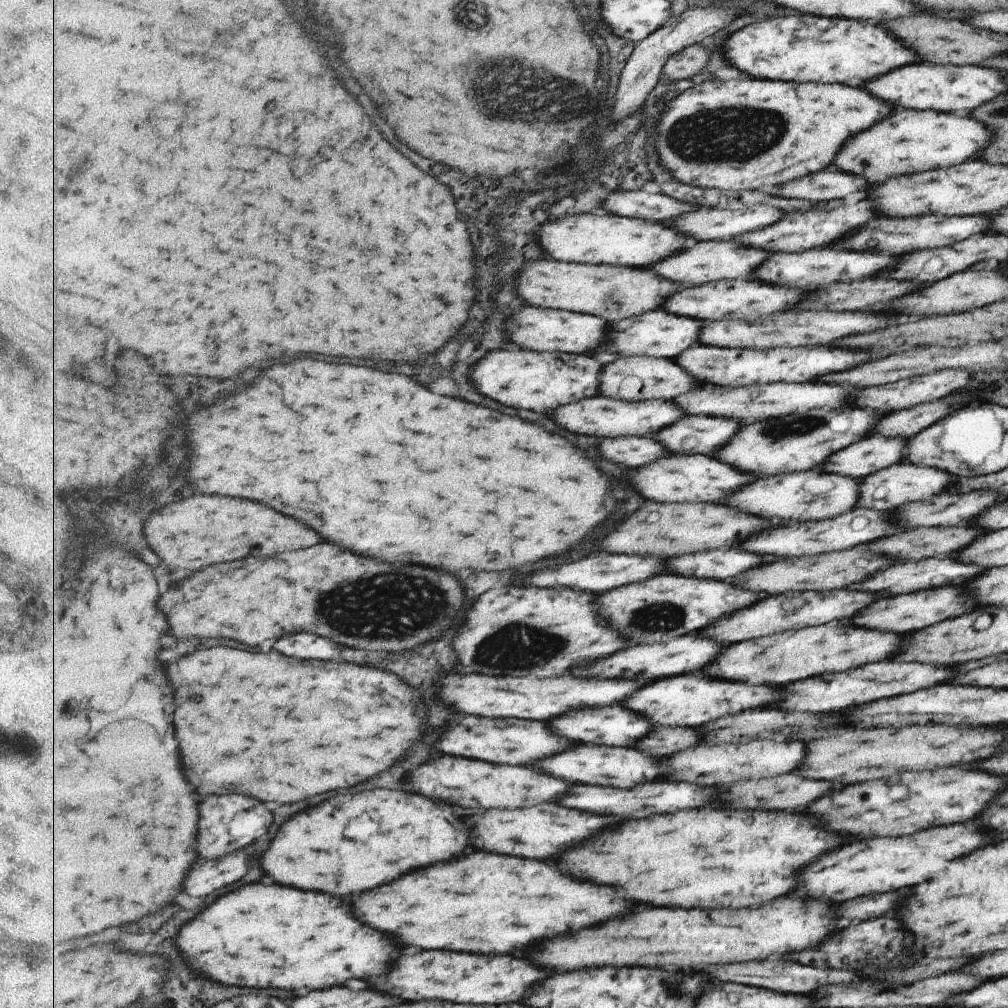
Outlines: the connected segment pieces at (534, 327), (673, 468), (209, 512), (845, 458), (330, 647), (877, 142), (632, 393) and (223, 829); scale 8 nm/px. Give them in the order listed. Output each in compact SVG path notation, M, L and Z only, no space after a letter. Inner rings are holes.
M525 306L513 314L505 322L505 336L519 344L521 348L532 351L547 351L552 353L577 353L585 354L595 347L601 346L605 341L605 334L610 331L610 324L605 319L576 313L563 309L533 308Z
M709 455L667 456L629 474L633 488L647 500L657 502L719 502L733 494L739 486L747 484L747 478L749 474L743 474Z
M191 496L181 502L167 504L153 512L145 524L145 536L171 572L197 572L201 568L239 560L247 556L273 556L285 550L301 550L323 542L323 538L263 504L219 496Z
M865 437L831 453L818 469L858 481L876 470L903 461L905 443L906 439L900 438Z
M313 632L283 636L279 642L275 642L275 648L287 656L295 656L303 660L339 660L341 658L339 656L341 646L337 642Z
M895 108L887 118L875 122L871 130L863 130L863 134L847 138L847 146L843 146L843 150L831 164L847 174L861 176L867 182L869 178L881 182L893 176L959 164L967 158L973 158L975 152L989 142L989 138L991 134L971 118L955 118L929 110L915 112Z
M647 355L621 357L602 370L598 392L615 400L639 402L646 400L676 399L680 394L700 389L704 386L694 379L674 359L655 358Z
M237 794L205 798L199 806L199 814L201 818L199 818L197 852L201 858L221 858L225 854L233 854L235 850L241 850L253 844L257 838L265 836L273 822L273 814L263 802Z

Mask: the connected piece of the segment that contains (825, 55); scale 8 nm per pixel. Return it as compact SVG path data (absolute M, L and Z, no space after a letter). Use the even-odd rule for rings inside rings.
M789 16L789 18L783 18L783 22L781 22L781 18L755 22L755 24L751 24L751 26L743 28L743 30L735 32L735 34L727 40L727 48L724 48L724 57L727 56L727 54L729 54L729 58L725 58L725 60L729 60L731 66L735 66L735 68L739 68L741 72L747 72L747 74L751 74L751 76L755 76L755 78L771 78L771 80L775 78L775 80L791 80L791 82L839 82L839 84L845 84L845 86L861 86L867 78L875 78L875 76L879 76L879 74L885 74L887 70L895 70L904 64L916 61L916 58L911 58L911 56L913 56L911 51L907 50L907 48L903 48L903 46L890 35L888 30L882 27L882 24L874 24L868 21L857 22L855 19L815 18L815 16L811 16L811 18L809 18L809 16L803 16L803 18Z

